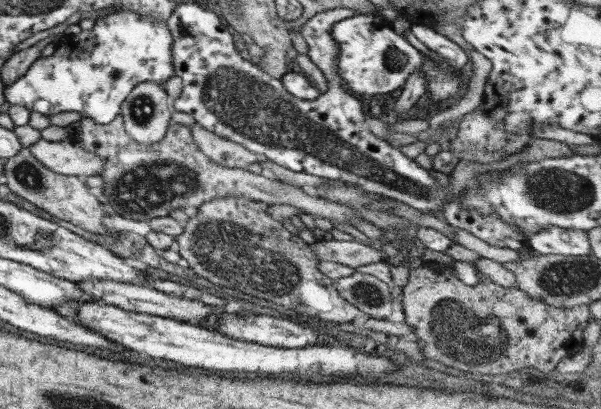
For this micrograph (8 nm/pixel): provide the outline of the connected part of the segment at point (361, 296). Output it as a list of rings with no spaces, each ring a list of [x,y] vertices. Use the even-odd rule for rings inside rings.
[[[355,272],[351,276],[335,280],[337,292],[349,304],[377,320],[386,319],[394,311],[391,300],[391,284],[375,276]]]

